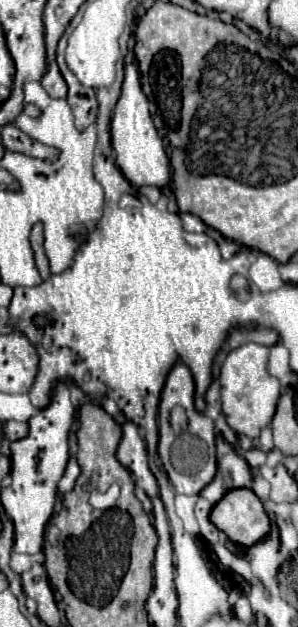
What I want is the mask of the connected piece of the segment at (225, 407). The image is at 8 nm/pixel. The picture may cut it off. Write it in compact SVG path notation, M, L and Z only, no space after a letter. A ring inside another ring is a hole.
M248 342L232 350L220 370L222 412L236 434L248 436L252 440L256 440L260 436L260 430L270 424L280 398L280 382L268 372L268 354L270 348Z

